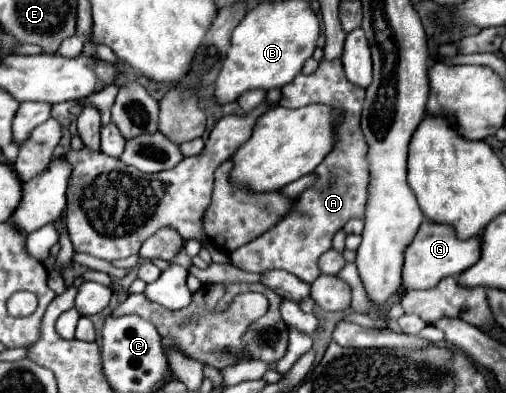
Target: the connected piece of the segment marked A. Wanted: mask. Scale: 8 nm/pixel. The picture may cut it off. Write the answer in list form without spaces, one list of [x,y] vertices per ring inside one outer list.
[[[322,62],[318,70],[310,76],[300,74],[292,84],[282,88],[280,106],[284,108],[302,108],[310,104],[324,104],[332,108],[340,108],[340,122],[336,124],[338,140],[330,154],[318,166],[316,182],[308,186],[288,212],[276,226],[258,236],[256,240],[240,246],[230,254],[232,264],[246,272],[266,272],[266,270],[286,270],[298,276],[304,282],[314,282],[320,276],[318,258],[332,248],[332,236],[350,220],[364,218],[366,200],[368,200],[368,144],[362,136],[360,128],[360,112],[364,104],[364,88],[348,82],[340,62]]]

